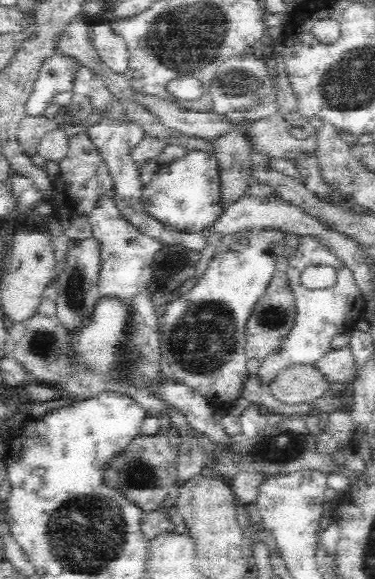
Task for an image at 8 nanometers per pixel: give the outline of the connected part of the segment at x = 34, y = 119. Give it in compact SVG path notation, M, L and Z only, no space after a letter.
M44 114L24 117L16 133L22 151L30 158L38 155L41 138L49 131L55 131L60 127L61 125L57 124L53 118L47 118Z

